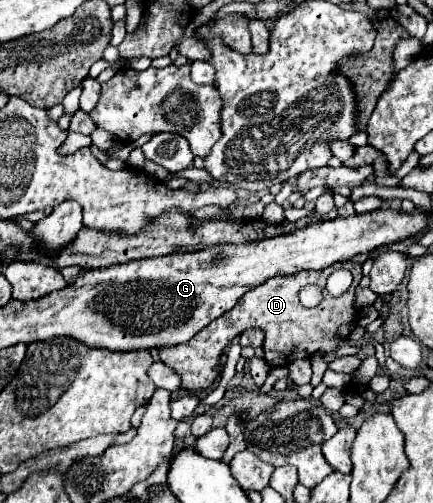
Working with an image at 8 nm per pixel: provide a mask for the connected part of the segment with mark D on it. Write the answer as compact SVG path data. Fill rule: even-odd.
M352 260L342 262L342 264L332 264L330 268L324 268L322 272L300 272L294 276L270 278L264 284L256 286L254 290L246 292L230 312L222 314L218 320L214 320L214 324L210 324L210 328L204 328L202 332L198 332L198 336L194 336L186 344L160 348L160 358L164 364L174 368L182 376L182 388L206 390L218 376L220 354L224 346L228 346L236 336L240 336L248 328L264 330L266 334L264 358L272 368L290 366L294 360L310 358L314 352L328 353L330 350L336 350L342 344L338 336L338 328L356 324L362 318L360 308L356 306L356 298L354 298L354 290L360 280L362 280L362 264L352 262ZM338 268L348 268L352 272L354 276L352 286L338 298L332 298L326 292L322 292L324 300L316 308L312 310L304 308L298 297L300 288L308 284L316 284L324 288L326 278Z

